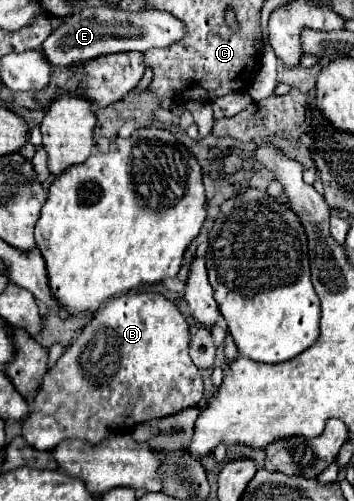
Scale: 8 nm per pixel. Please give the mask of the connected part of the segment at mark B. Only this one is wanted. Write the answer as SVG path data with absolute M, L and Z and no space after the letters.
M157 292L121 294L113 302L109 302L107 306L103 306L95 312L93 320L83 328L79 338L71 342L71 346L65 350L65 354L47 372L47 376L43 378L43 388L39 390L39 394L31 402L31 412L23 422L23 432L21 434L23 434L25 442L29 446L35 446L37 450L53 450L61 440L69 440L69 438L79 438L79 440L85 440L89 444L97 444L99 440L103 440L111 432L129 430L139 422L159 418L159 416L169 416L173 412L179 412L185 406L197 406L201 398L203 398L203 380L201 380L201 374L199 374L199 370L195 368L195 364L191 362L191 356L189 356L189 324L185 320L185 316L179 312L179 308L175 306L175 302L167 300L163 294L157 294Z

